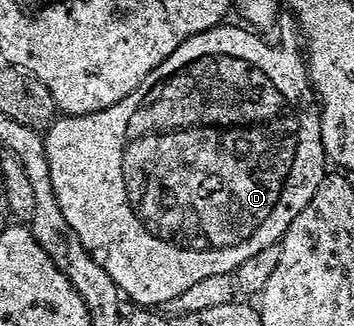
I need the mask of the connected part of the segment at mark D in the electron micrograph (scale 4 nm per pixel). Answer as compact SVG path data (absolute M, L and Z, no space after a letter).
M220 22L209 30L185 38L185 42L181 42L181 46L177 46L177 50L173 50L173 54L169 54L169 58L160 62L152 72L145 74L142 82L128 96L121 98L121 102L84 116L63 114L52 120L45 129L47 137L43 136L41 140L47 159L47 179L65 222L93 262L113 278L120 293L140 306L162 306L169 298L181 294L181 290L193 286L193 282L201 282L201 278L209 278L209 274L234 273L241 262L253 258L257 250L278 245L293 218L305 210L309 198L313 198L317 186L325 179L319 118L312 105L311 108L307 105L307 99L312 99L313 93L304 59L285 48L274 48L261 37L251 36L227 23Z

